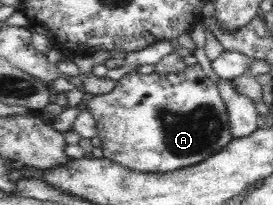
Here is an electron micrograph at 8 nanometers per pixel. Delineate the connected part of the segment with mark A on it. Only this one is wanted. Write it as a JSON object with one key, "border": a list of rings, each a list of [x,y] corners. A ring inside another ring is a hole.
{"border":[[[198,63],[189,65],[181,73],[128,73],[116,82],[111,93],[93,96],[86,103],[86,110],[97,121],[98,137],[102,141],[104,157],[141,173],[167,173],[197,165],[225,149],[232,140],[227,106],[220,96],[217,84],[203,72]]]}

